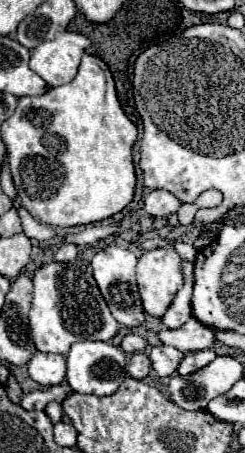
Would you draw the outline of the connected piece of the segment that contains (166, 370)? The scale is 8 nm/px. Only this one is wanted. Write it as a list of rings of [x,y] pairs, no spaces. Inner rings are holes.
[[[166,344],[154,346],[150,352],[150,362],[158,376],[172,376],[182,358],[184,354],[180,350],[176,350],[174,346],[166,346]]]

